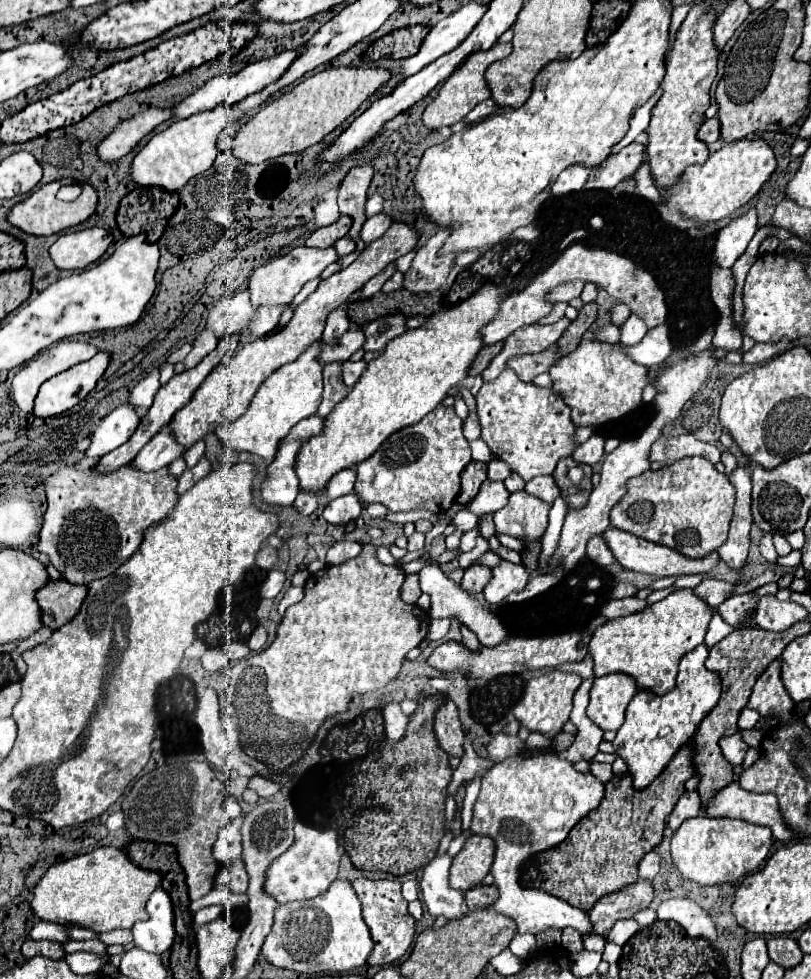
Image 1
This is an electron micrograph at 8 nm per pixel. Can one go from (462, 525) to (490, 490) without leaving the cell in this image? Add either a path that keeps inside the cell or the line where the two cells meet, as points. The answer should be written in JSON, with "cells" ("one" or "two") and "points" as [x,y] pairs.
{"cells":"two","points":[[453,517],[457,513],[460,513],[463,509],[471,511],[471,513],[474,513],[478,516]]}

